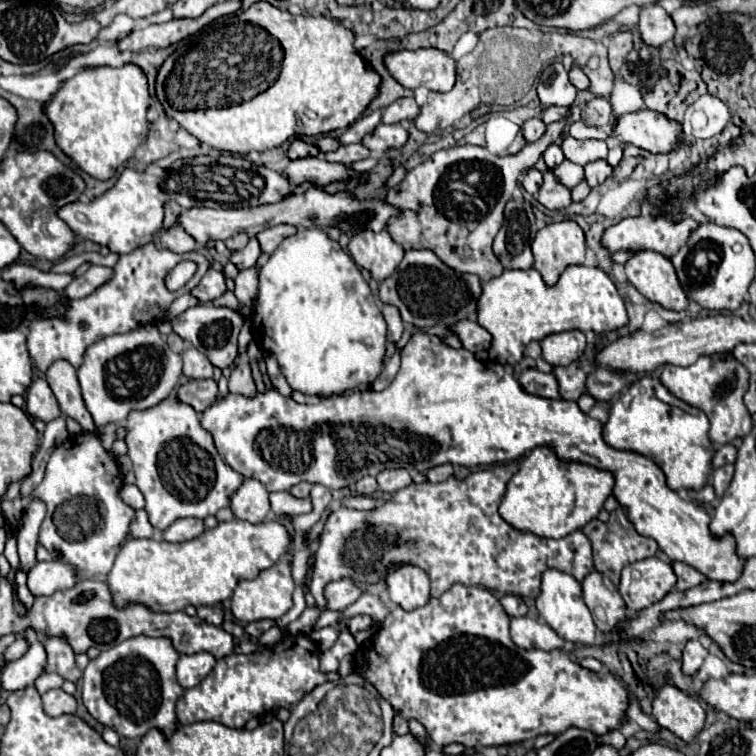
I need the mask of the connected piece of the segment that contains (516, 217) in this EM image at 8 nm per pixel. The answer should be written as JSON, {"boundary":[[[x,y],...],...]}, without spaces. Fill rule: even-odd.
{"boundary":[[[511,199],[505,207],[505,221],[495,237],[493,253],[505,269],[531,269],[531,241],[537,233],[535,217],[525,203]]]}

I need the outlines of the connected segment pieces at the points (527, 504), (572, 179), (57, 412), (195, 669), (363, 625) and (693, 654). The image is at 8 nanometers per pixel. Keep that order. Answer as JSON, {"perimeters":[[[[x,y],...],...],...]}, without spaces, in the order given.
{"perimeters":[[[[543,445],[535,447],[525,457],[519,471],[509,481],[499,513],[517,529],[531,531],[539,537],[561,539],[597,517],[605,499],[613,493],[613,485],[615,477],[611,471],[595,469],[577,461],[563,461],[551,447]]],[[[567,159],[559,167],[555,167],[553,173],[555,173],[555,179],[561,185],[567,185],[569,189],[573,189],[579,181],[583,181],[583,167],[581,165],[575,165],[575,163],[567,161]]],[[[43,377],[35,379],[25,395],[25,405],[27,405],[27,413],[31,417],[37,417],[45,423],[61,417],[61,409],[59,403],[51,391],[51,387],[47,385],[47,381]]],[[[195,653],[195,655],[181,655],[177,661],[177,681],[181,687],[189,689],[195,687],[207,673],[213,669],[215,657],[211,653]]],[[[357,615],[357,617],[353,617],[353,619],[349,621],[349,631],[351,631],[351,633],[357,633],[357,631],[361,631],[361,629],[369,629],[371,625],[373,625],[371,617],[367,617],[367,615]]],[[[695,639],[687,641],[687,645],[683,649],[683,671],[687,675],[697,673],[699,667],[703,665],[705,657],[707,657],[707,649],[699,641],[695,641]]]]}

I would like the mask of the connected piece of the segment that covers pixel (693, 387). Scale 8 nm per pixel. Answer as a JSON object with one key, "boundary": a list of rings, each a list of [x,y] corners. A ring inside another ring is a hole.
{"boundary":[[[731,353],[703,355],[689,367],[665,365],[659,381],[663,381],[667,391],[679,397],[681,401],[705,411],[705,415],[711,421],[711,429],[709,429],[711,443],[727,445],[733,439],[745,437],[751,431],[753,421],[743,403],[743,395],[749,385],[749,373]]]}

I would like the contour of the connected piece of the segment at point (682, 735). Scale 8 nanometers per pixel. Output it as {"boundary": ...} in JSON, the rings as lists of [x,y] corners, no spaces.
{"boundary":[[[663,685],[653,699],[655,721],[683,741],[693,741],[705,723],[705,709],[697,697],[675,685]]]}

